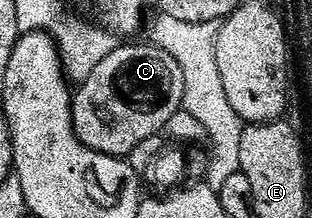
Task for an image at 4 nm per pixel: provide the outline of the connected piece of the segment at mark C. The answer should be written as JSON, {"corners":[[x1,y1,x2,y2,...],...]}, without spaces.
{"corners":[[136,41,125,42,128,43,125,47,124,44,117,45,113,51,106,53,106,57,102,57,102,61,98,61,98,65,94,65,94,69,90,69,90,73,75,88,72,96,72,124,74,125,74,133,90,149,101,151,107,155,127,157,140,141,145,141,146,137,163,132,170,115,179,110,184,102,184,82,182,81,182,69,178,69,178,61,174,61,174,57,170,57,170,53,152,46,147,41,141,41,141,43,132,42]]}

